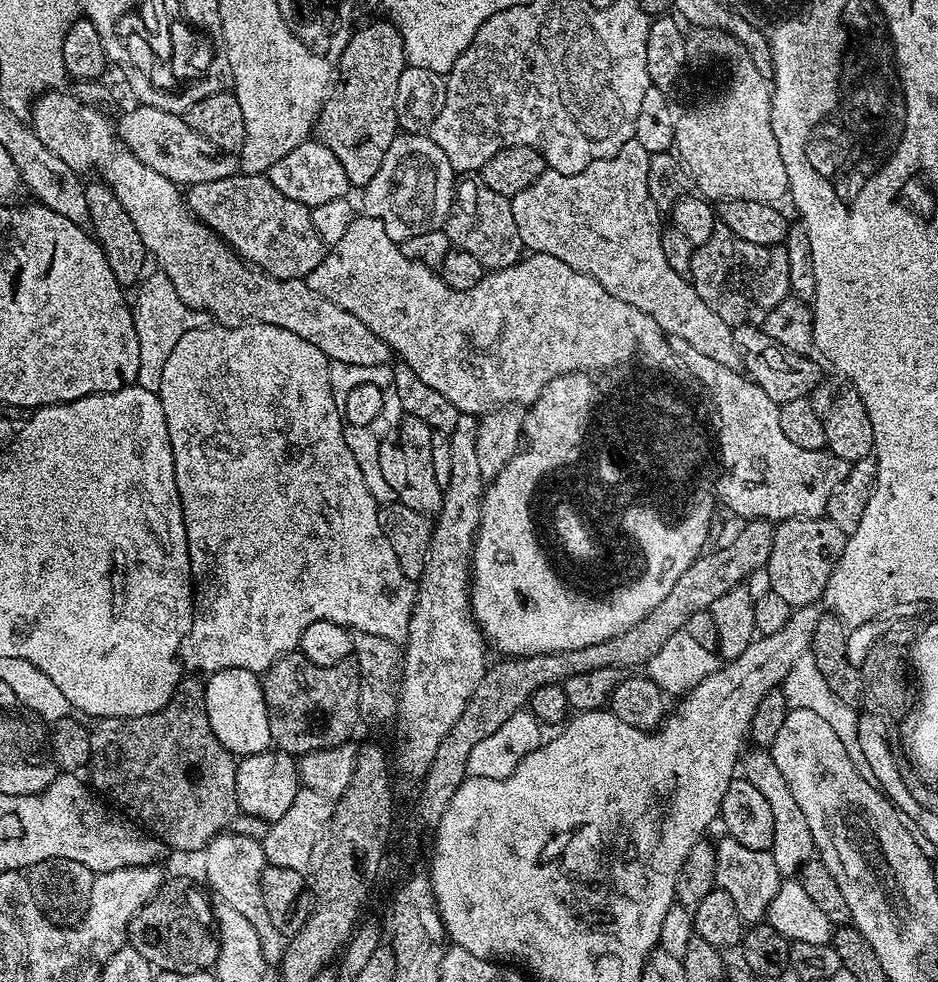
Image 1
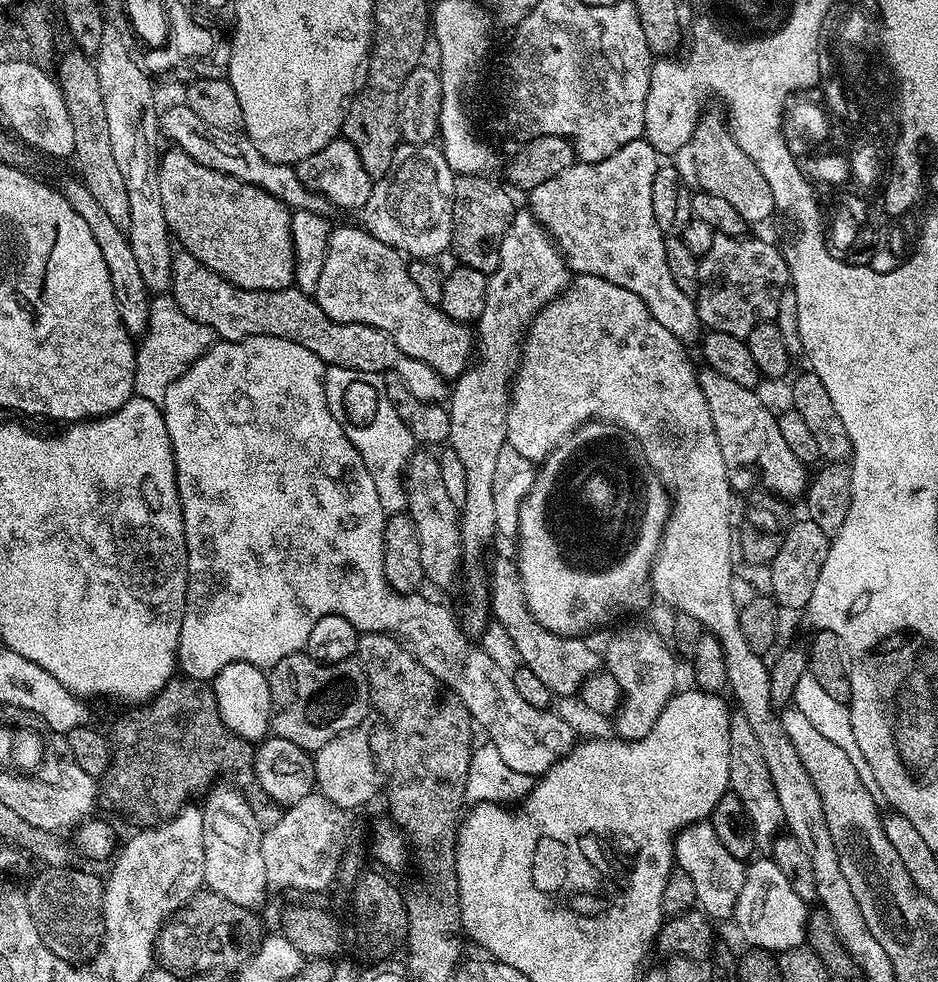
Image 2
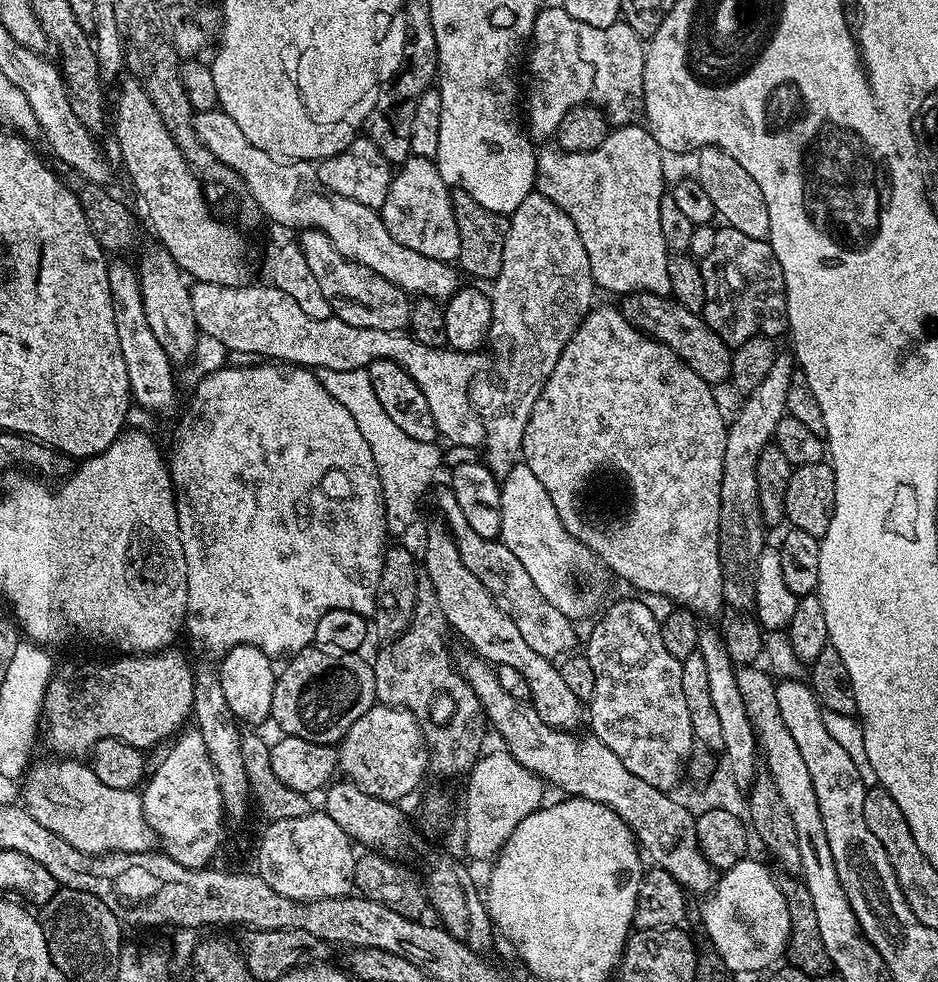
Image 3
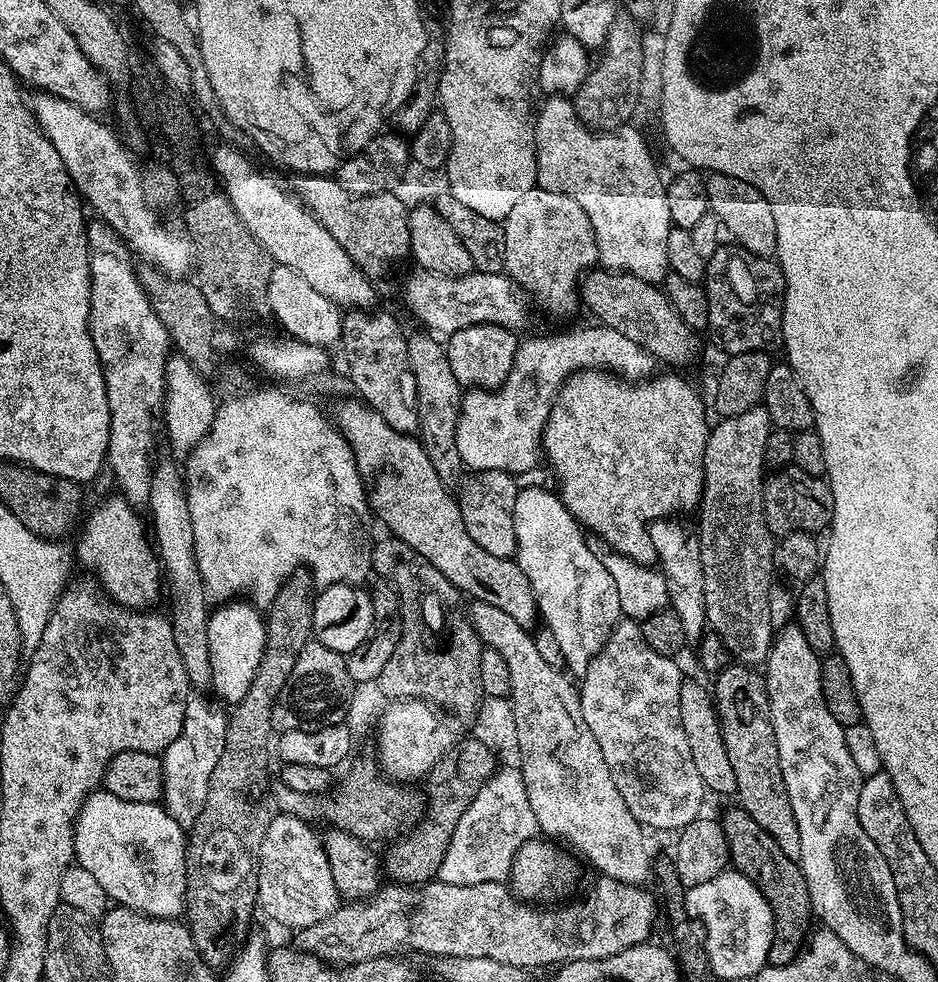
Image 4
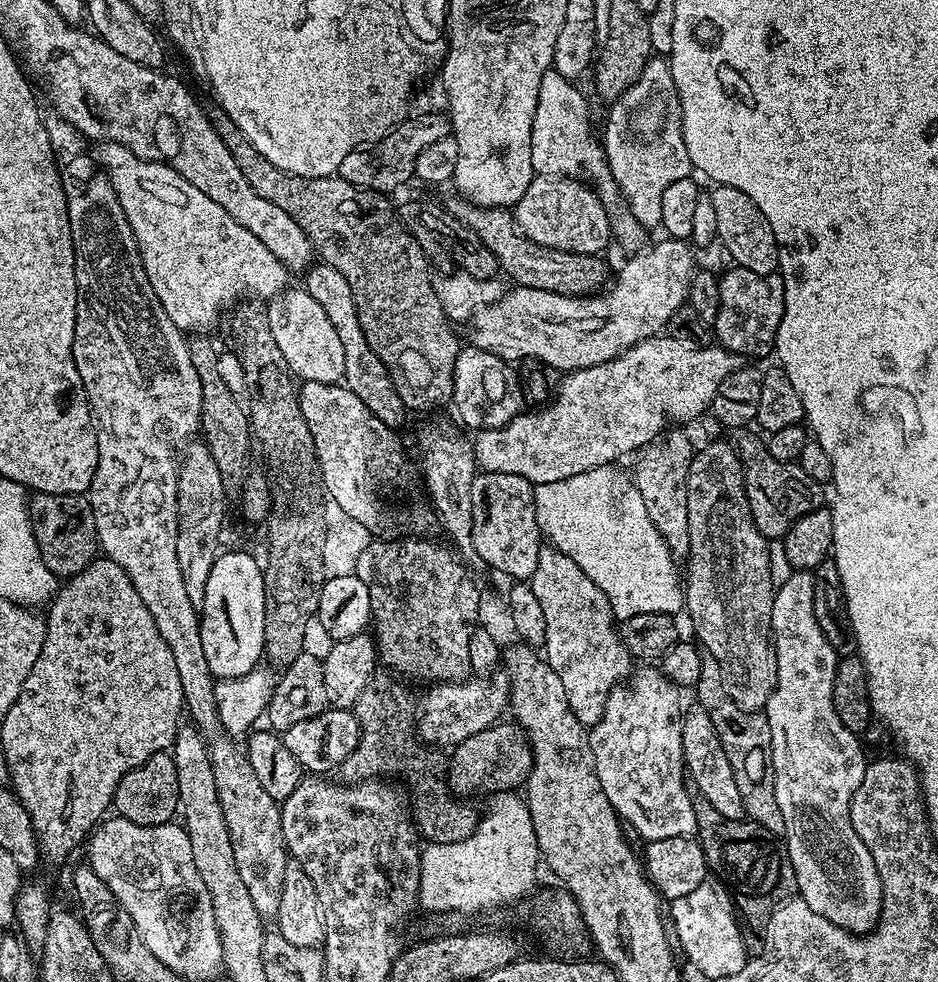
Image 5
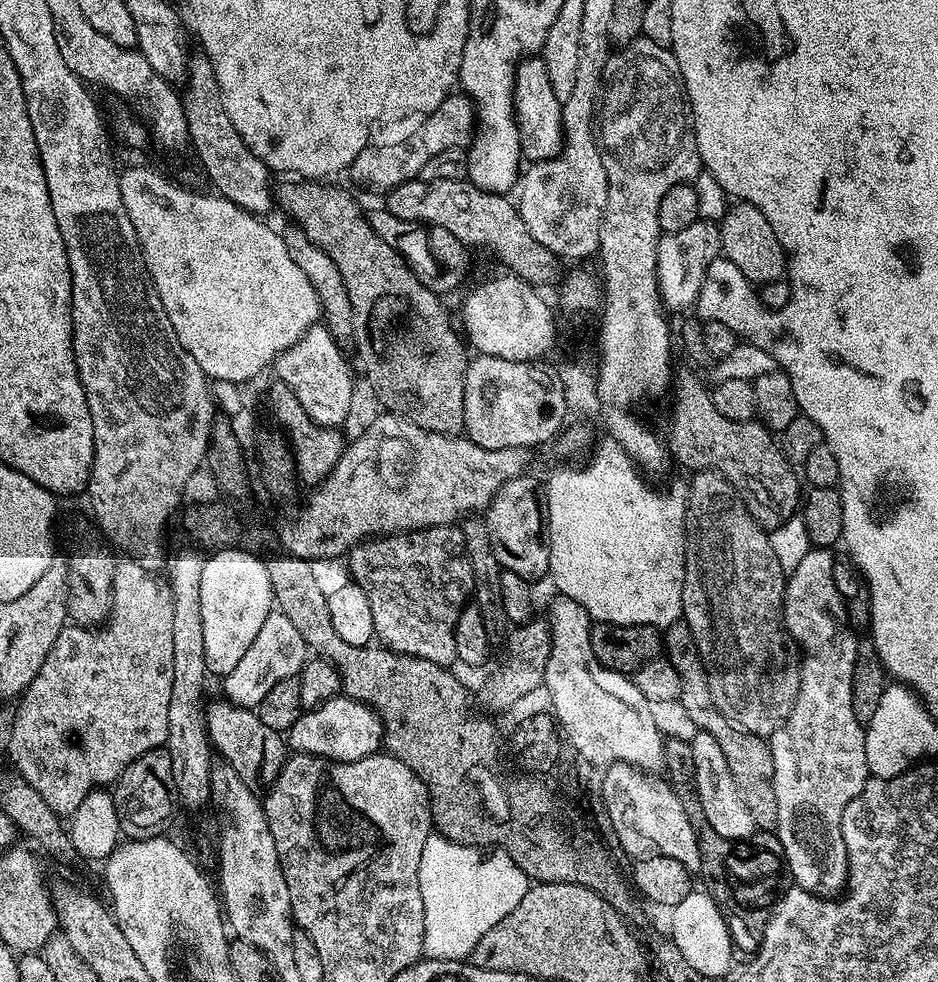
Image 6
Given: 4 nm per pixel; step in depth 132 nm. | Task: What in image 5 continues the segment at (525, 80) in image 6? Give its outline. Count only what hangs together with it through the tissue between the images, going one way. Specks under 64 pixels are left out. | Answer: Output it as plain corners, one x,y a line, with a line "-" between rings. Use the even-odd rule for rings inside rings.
549,70
542,74
542,86
538,90
538,106
534,110
534,126
530,134
530,162
537,176
571,176
581,182
587,181
599,194
605,205
620,204
622,197
616,187
616,180
604,155
603,143
592,133
592,120
588,117
588,100
576,89
573,81
562,74

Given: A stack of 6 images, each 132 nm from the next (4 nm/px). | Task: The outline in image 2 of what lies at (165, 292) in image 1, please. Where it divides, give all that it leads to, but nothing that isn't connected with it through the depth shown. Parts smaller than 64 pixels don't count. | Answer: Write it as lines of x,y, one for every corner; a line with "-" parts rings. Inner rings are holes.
171,295
153,297
149,303
147,330
136,348
134,394
147,401
163,403
165,392
173,381
215,342
215,332
184,314

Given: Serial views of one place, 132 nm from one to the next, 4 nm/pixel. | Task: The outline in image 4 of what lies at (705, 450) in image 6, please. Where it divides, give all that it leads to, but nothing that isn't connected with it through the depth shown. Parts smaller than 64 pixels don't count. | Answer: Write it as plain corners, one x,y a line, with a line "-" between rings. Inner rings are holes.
784,466
767,477
764,486
764,513
766,526
773,537
783,538
795,532
820,534
832,523
834,494
827,479
811,476
795,466

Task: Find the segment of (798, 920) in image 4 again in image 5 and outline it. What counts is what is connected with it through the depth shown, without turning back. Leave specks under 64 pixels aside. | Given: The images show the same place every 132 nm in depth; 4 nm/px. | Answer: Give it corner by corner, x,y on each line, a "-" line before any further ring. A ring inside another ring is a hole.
693,791
691,797
696,819
695,839
700,841
706,854
711,875
727,885
735,907
743,915
745,912
750,919
763,921
777,904
796,892
796,875
787,847
774,833
767,832
753,820
722,818
700,792

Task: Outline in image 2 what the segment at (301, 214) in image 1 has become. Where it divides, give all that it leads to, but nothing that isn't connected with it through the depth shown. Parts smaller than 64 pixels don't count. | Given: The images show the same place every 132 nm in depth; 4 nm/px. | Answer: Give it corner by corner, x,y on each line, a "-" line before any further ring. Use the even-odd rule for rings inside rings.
168,150
161,155
158,191
162,194
162,210
166,210
168,231
183,251
200,264
226,278
236,288
251,292
277,292
294,284
294,246
290,234
292,212
278,198
266,194
253,184
230,178
218,170
196,164
185,152

